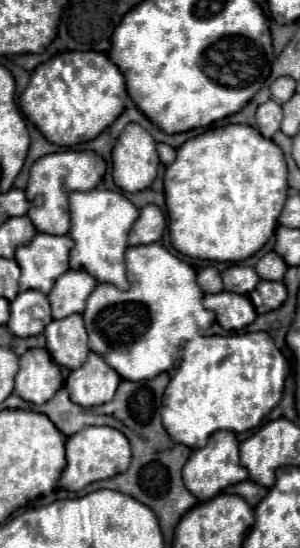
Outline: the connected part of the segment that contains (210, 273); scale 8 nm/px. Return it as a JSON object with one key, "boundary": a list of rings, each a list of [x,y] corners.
{"boundary":[[[202,268],[198,272],[198,284],[200,288],[206,292],[206,294],[212,294],[212,292],[222,292],[222,278],[220,278],[220,272],[216,268]]]}

